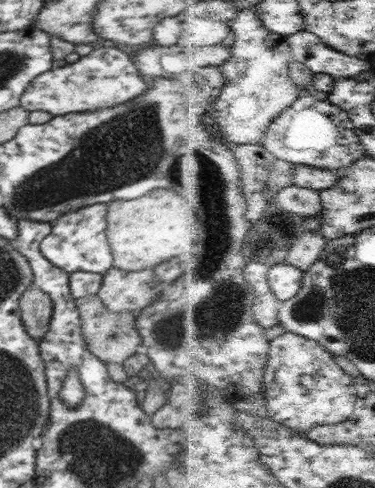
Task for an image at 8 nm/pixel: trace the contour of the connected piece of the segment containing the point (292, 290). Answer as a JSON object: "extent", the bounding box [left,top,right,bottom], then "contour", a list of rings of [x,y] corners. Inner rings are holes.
{"extent":[269,261,305,303],"contour":[[[288,261],[271,268],[269,282],[280,303],[294,299],[302,291],[305,275],[305,271],[302,271]]]}

